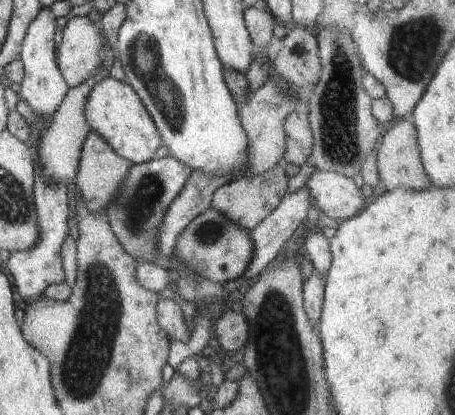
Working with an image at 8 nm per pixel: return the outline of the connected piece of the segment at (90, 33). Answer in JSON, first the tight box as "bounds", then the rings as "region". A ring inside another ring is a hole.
{"bounds":[56,17,103,88],"region":[[[88,17],[72,18],[64,28],[64,38],[58,46],[56,63],[68,88],[78,88],[94,78],[97,69],[103,66],[103,38],[100,31],[99,24],[94,24]]]}

